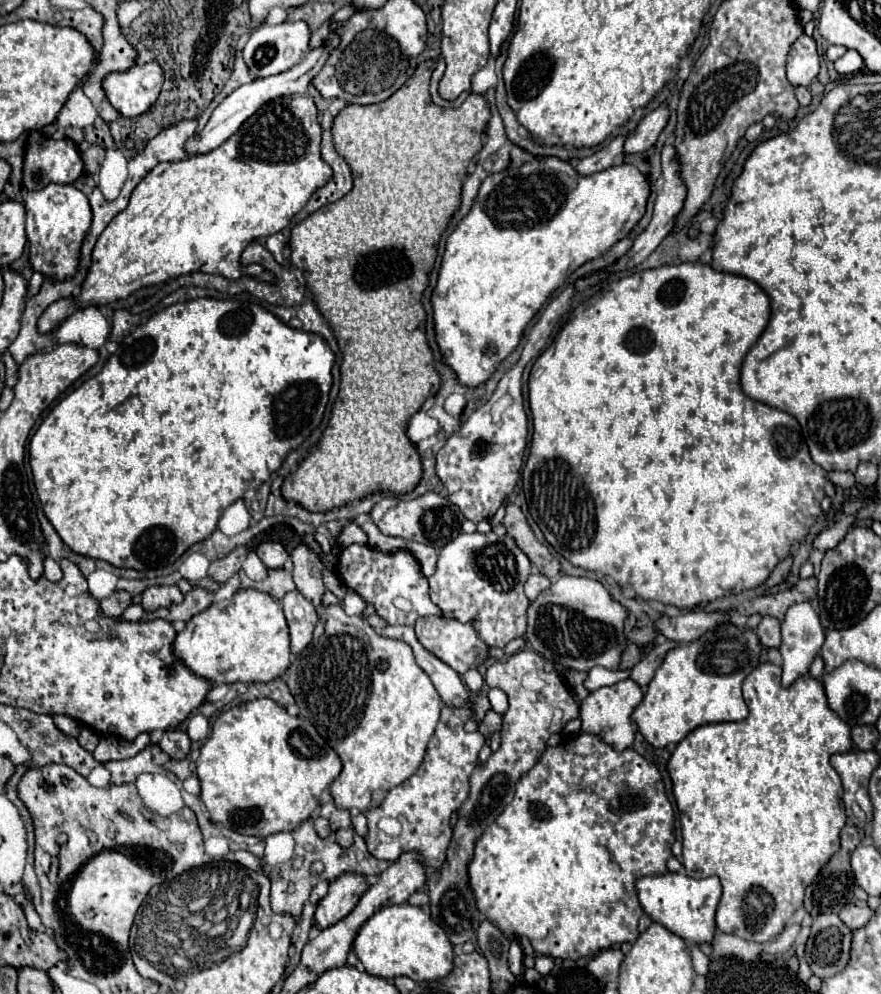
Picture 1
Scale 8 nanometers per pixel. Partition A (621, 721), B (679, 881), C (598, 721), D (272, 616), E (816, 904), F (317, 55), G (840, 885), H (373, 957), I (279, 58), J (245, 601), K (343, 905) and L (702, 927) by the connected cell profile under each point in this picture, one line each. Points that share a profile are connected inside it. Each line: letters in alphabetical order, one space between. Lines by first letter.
A C
B L
D J
E G
F
H
I
K

